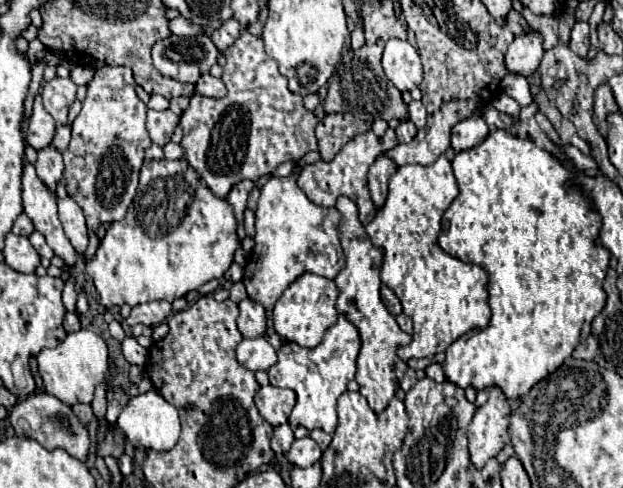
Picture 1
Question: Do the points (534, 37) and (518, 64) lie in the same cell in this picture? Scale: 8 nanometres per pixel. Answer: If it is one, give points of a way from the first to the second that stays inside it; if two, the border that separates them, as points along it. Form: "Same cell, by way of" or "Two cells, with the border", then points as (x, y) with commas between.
Same cell, by way of (534, 50), (519, 64)

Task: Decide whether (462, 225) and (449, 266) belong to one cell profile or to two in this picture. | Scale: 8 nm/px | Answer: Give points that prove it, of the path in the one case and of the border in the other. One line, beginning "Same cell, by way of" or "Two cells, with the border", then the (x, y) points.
Two cells, with the border (479, 266), (474, 263), (461, 261), (461, 259), (445, 253), (441, 246), (438, 245), (437, 240), (441, 230), (441, 219), (455, 199)

